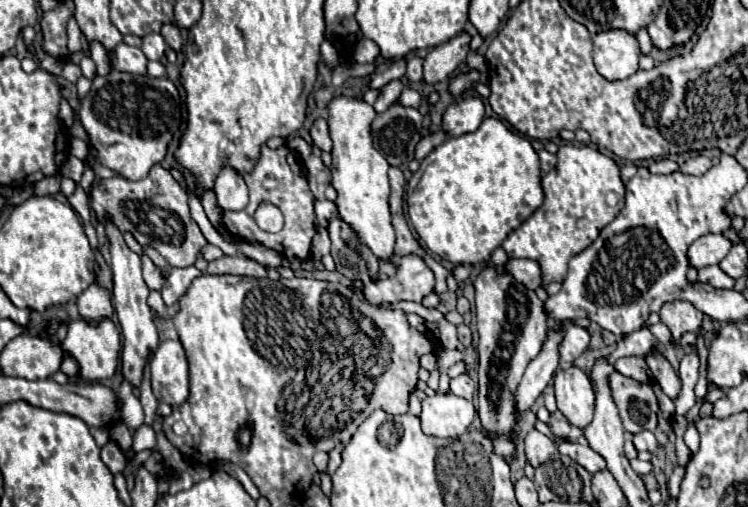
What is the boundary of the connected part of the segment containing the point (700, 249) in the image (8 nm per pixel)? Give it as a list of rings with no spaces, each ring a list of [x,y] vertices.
[[[723,234],[701,236],[689,246],[691,266],[703,268],[709,264],[719,264],[727,256],[729,248],[731,248],[731,240]]]

